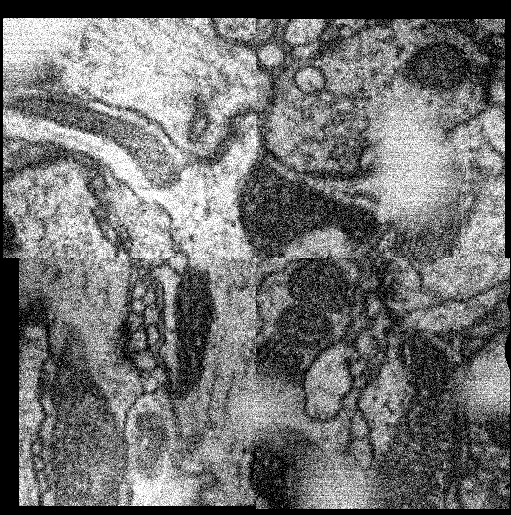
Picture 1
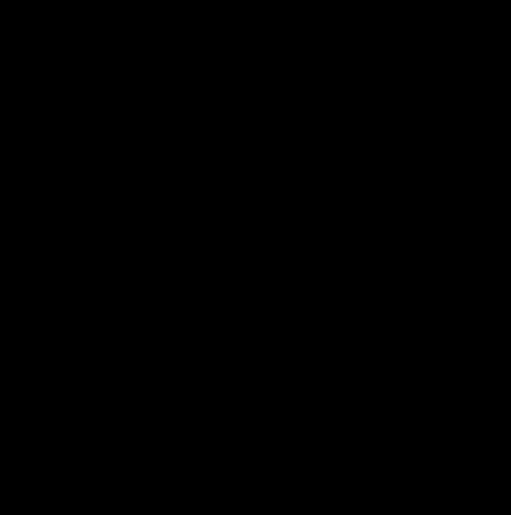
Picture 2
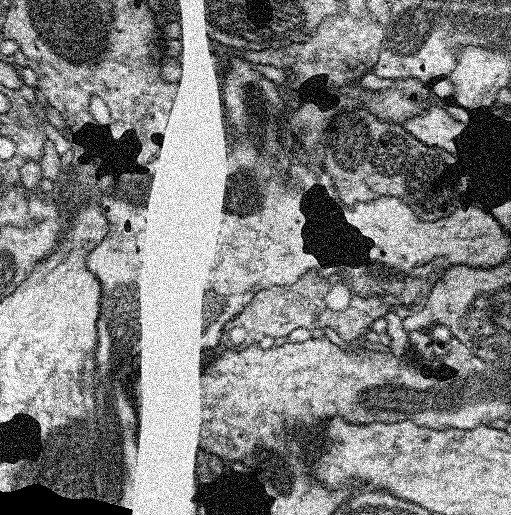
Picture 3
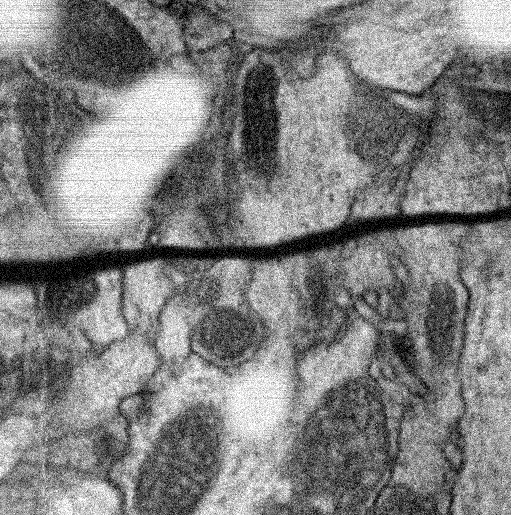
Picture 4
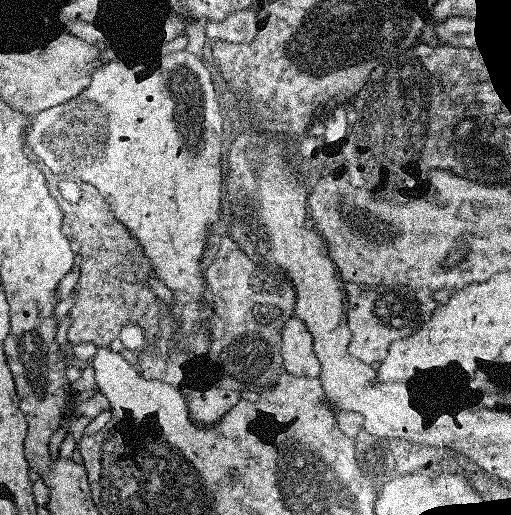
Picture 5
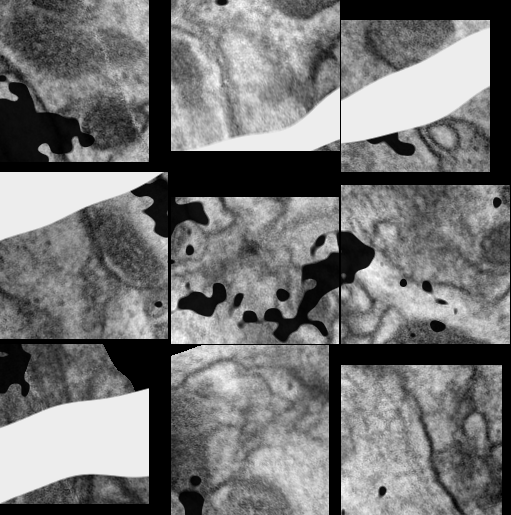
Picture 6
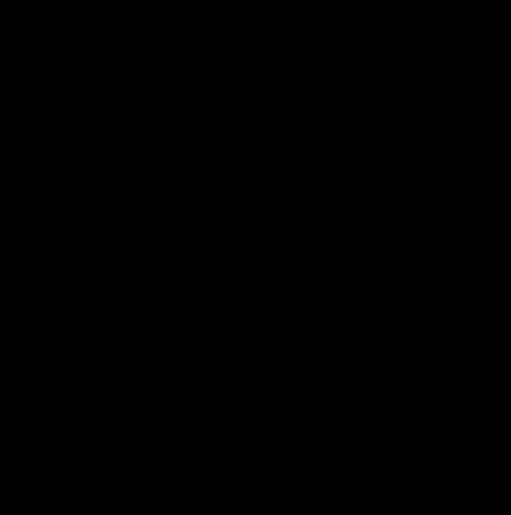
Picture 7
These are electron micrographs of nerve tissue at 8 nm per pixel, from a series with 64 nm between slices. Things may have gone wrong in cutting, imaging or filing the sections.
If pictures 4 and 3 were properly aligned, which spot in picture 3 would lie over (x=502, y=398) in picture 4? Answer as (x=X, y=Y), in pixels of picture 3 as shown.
(x=451, y=465)

